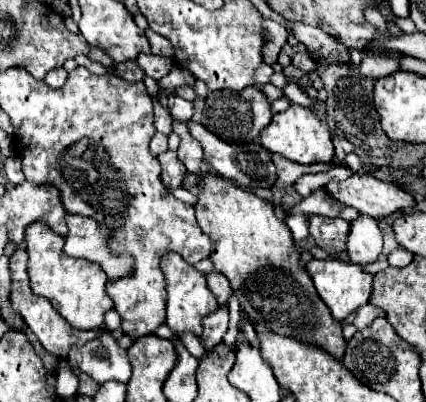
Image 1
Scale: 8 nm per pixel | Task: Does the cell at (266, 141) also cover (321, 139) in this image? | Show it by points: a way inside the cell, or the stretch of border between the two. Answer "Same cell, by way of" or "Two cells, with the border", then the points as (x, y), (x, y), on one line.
Same cell, by way of (313, 141)

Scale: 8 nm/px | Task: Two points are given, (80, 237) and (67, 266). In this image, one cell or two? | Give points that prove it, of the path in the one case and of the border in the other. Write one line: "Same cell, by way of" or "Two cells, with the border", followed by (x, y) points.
Two cells, with the border (64, 238), (62, 250), (69, 257), (89, 259), (89, 261), (99, 263), (107, 274), (108, 280)

